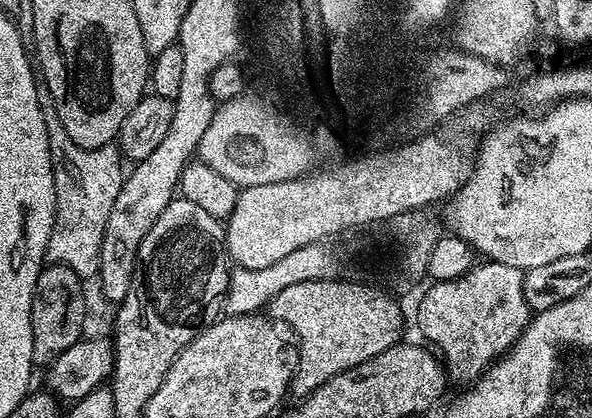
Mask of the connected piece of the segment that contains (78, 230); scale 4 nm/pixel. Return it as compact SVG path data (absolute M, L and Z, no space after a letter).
M42 106L41 112L47 125L57 198L55 225L51 229L45 258L49 263L62 263L64 267L70 267L82 281L89 281L97 273L107 213L111 213L111 205L115 205L115 197L121 188L123 170L121 171L120 165L117 164L119 151L113 145L94 151L83 149L67 137L52 106Z

